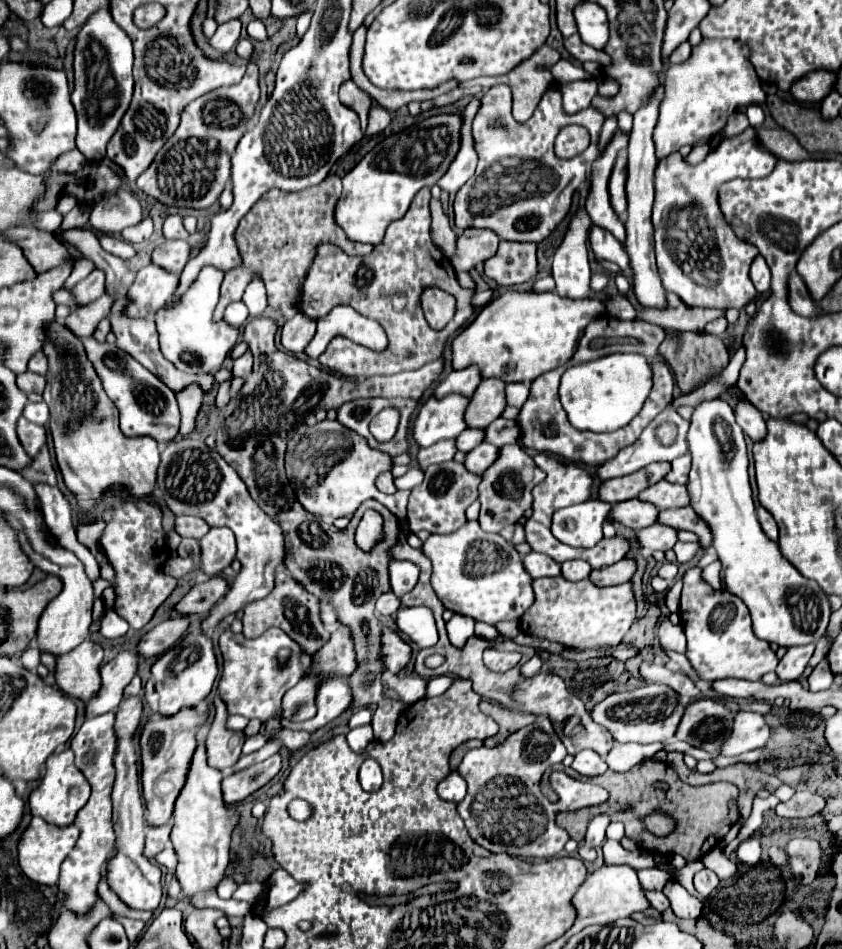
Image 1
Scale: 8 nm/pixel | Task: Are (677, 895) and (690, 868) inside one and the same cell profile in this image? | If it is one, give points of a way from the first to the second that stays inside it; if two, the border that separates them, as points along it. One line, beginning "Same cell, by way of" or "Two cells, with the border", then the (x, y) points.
Two cells, with the border (673, 876), (675, 878), (675, 882), (680, 883), (682, 887), (685, 887), (690, 893), (693, 893), (695, 897), (698, 897), (698, 899), (704, 901)

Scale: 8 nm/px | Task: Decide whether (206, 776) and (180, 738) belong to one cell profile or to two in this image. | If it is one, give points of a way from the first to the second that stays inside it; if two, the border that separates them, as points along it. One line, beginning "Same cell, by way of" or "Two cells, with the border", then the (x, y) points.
Two cells, with the border (172, 822), (175, 802), (177, 802), (178, 795), (181, 795), (182, 789), (185, 787), (191, 762), (193, 762), (194, 753), (199, 745), (200, 736)

